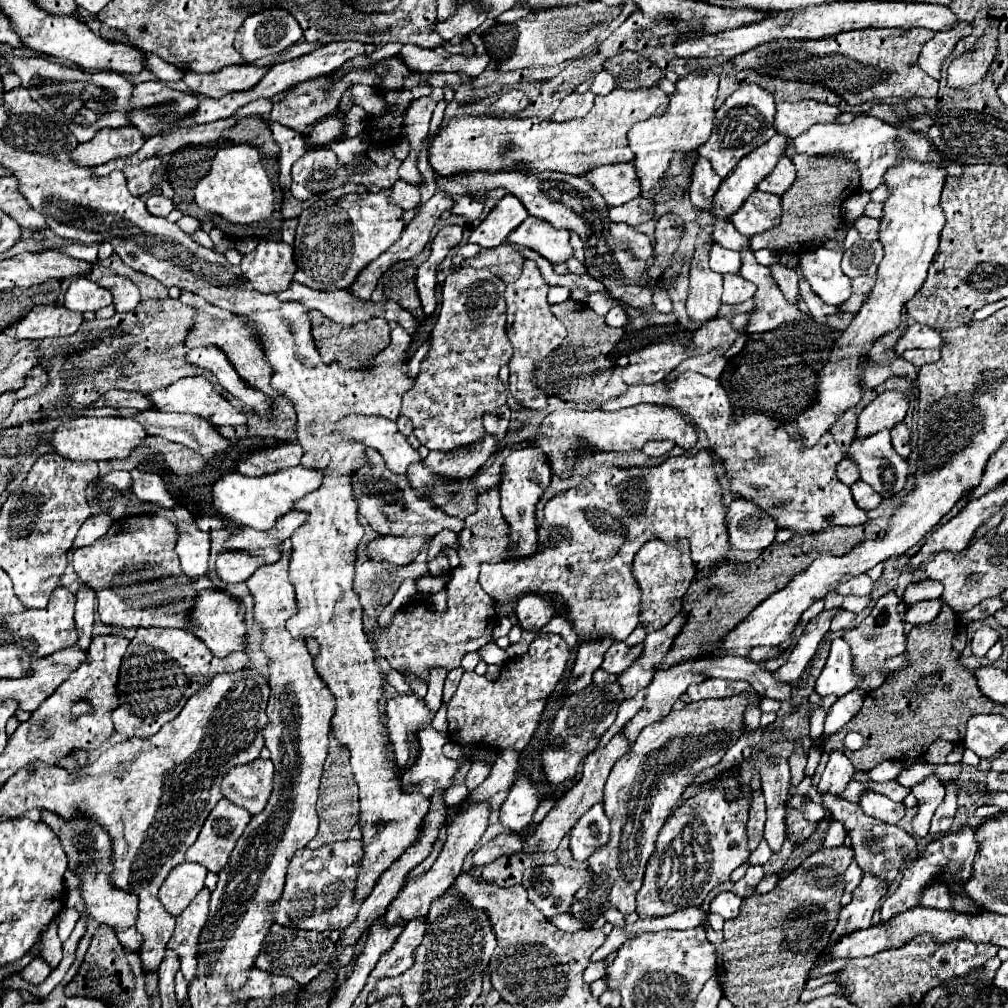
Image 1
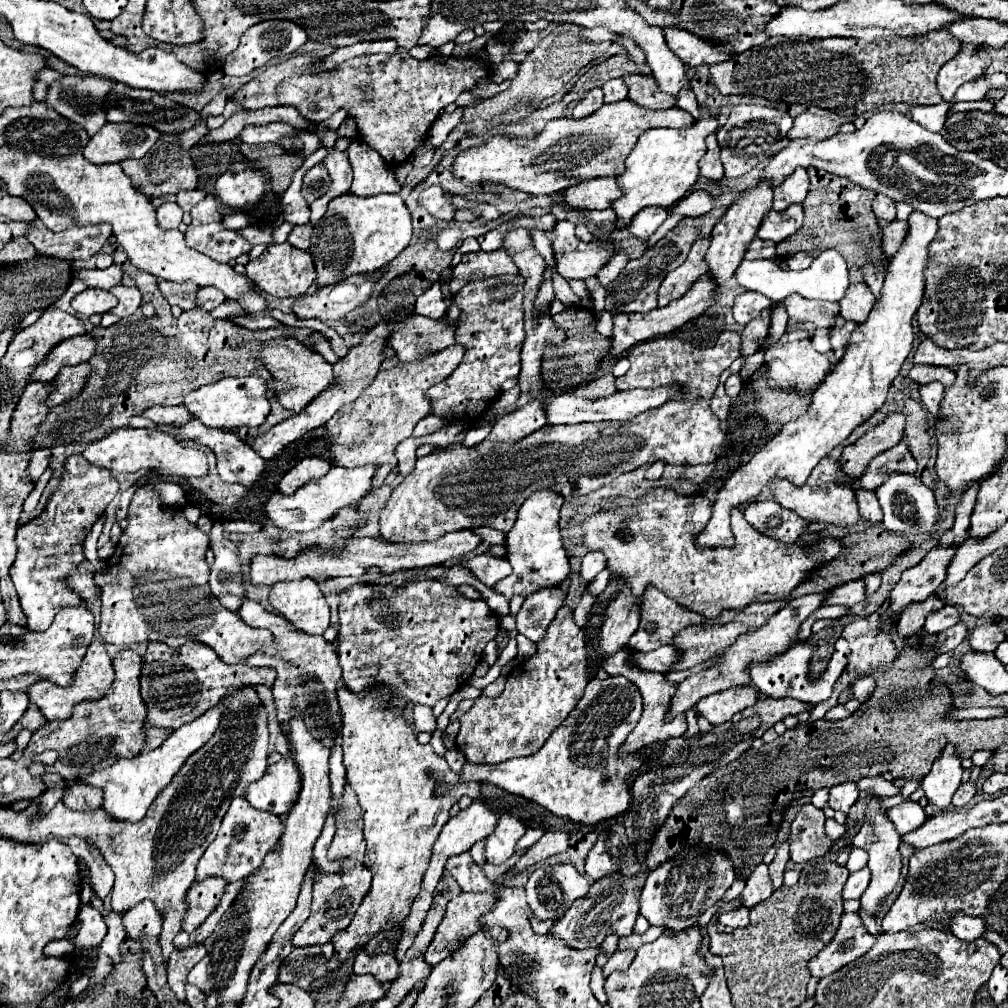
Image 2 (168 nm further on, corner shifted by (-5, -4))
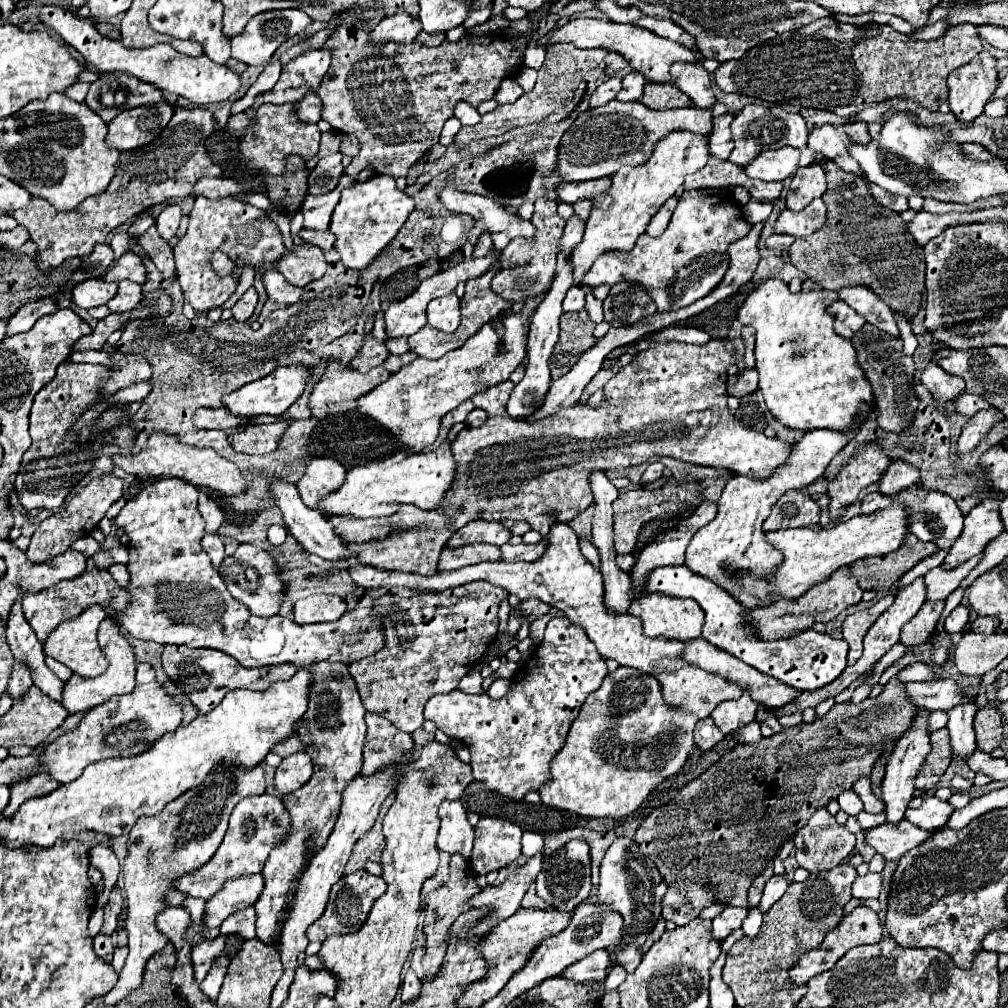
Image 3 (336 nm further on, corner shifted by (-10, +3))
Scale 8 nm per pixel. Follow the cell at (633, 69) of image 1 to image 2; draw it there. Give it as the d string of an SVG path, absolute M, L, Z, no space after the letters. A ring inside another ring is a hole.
M630 74L630 76L624 76L624 82L628 84L628 98L644 108L662 110L662 108L676 106L676 98L660 92L660 88L658 88L656 80L652 80L652 76Z

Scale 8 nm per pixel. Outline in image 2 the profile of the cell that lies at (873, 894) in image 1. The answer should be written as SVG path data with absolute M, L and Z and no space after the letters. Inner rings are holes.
M872 796L868 806L866 806L866 822L860 828L858 836L852 840L854 846L864 848L870 856L868 860L868 868L872 872L872 882L868 886L868 892L864 892L860 904L862 910L868 910L870 914L876 914L880 902L894 890L894 886L898 884L898 876L900 876L900 854L898 854L898 846L900 846L900 834L896 832L894 824L888 820L886 816L886 808L880 804L880 796Z

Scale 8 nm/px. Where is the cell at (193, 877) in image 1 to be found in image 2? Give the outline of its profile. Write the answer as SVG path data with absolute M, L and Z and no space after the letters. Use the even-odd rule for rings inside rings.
M210 878L194 882L188 890L188 916L184 916L184 932L194 932L218 908L228 882L224 878Z

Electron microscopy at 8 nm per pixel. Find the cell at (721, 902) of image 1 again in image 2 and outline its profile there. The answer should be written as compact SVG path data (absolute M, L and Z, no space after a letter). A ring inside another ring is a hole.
M738 908L726 914L720 914L720 924L730 926L730 928L744 928L748 924L748 908Z

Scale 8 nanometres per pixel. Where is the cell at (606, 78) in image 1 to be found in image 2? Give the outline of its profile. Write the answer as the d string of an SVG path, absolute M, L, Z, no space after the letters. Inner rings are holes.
M616 78L616 80L608 80L604 86L604 102L612 104L612 102L620 102L624 98L628 98L628 88L624 84L622 78Z

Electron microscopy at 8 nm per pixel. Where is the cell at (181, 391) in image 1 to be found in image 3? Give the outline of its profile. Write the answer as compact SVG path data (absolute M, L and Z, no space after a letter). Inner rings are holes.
M291 365L291 367L277 367L273 373L269 373L263 379L251 381L249 385L239 387L233 393L227 393L223 397L223 407L229 409L233 415L241 415L241 417L253 417L253 415L281 415L283 411L289 409L291 403L295 403L295 399L303 393L303 387L309 379L309 373L305 367L301 365Z

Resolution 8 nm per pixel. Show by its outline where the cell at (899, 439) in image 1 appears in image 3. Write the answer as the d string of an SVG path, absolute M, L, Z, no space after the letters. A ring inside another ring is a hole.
M893 459L879 479L879 491L885 495L895 495L913 483L919 483L919 469L903 459Z

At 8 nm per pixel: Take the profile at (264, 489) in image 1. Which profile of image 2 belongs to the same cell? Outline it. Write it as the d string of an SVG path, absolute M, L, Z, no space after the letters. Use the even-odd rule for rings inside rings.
M334 466L324 480L310 480L304 484L304 488L298 488L296 494L292 496L280 496L278 492L270 496L270 500L264 504L268 520L278 526L280 530L288 532L308 532L314 528L320 528L326 520L332 520L342 508L348 504L358 504L362 498L372 494L372 476L374 476L374 466L358 466L358 468L340 468Z

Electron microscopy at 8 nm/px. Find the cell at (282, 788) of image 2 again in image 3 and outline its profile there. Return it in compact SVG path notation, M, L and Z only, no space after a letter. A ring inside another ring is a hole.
M305 751L285 757L275 771L275 791L281 795L293 793L293 789L299 789L309 781L311 773L313 763Z

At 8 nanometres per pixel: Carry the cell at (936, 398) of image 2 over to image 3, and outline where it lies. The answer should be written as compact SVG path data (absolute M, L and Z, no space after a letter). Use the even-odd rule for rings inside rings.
M967 391L959 393L957 399L953 401L953 405L955 405L955 411L957 411L959 415L965 415L965 417L971 417L971 415L975 415L975 413L981 411L981 409L989 409L989 403L987 403L987 401L983 401L983 399L977 397L977 395L971 395L971 393L967 393Z

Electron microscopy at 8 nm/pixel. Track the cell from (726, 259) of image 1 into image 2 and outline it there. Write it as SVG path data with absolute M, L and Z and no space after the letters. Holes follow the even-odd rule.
M836 250L822 252L820 256L814 258L812 266L808 270L802 270L802 272L782 270L782 268L778 268L778 264L774 260L752 260L752 262L744 260L734 276L736 276L740 286L754 290L754 292L760 292L774 302L782 302L786 296L790 296L794 292L804 296L804 298L812 298L812 300L842 300L844 292L850 284L846 260Z

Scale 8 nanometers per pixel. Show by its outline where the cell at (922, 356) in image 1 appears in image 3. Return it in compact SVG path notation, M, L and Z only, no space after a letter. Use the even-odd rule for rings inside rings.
M929 363L923 369L921 383L925 389L931 391L933 397L937 397L941 401L953 401L965 389L965 381L945 373L937 363Z

